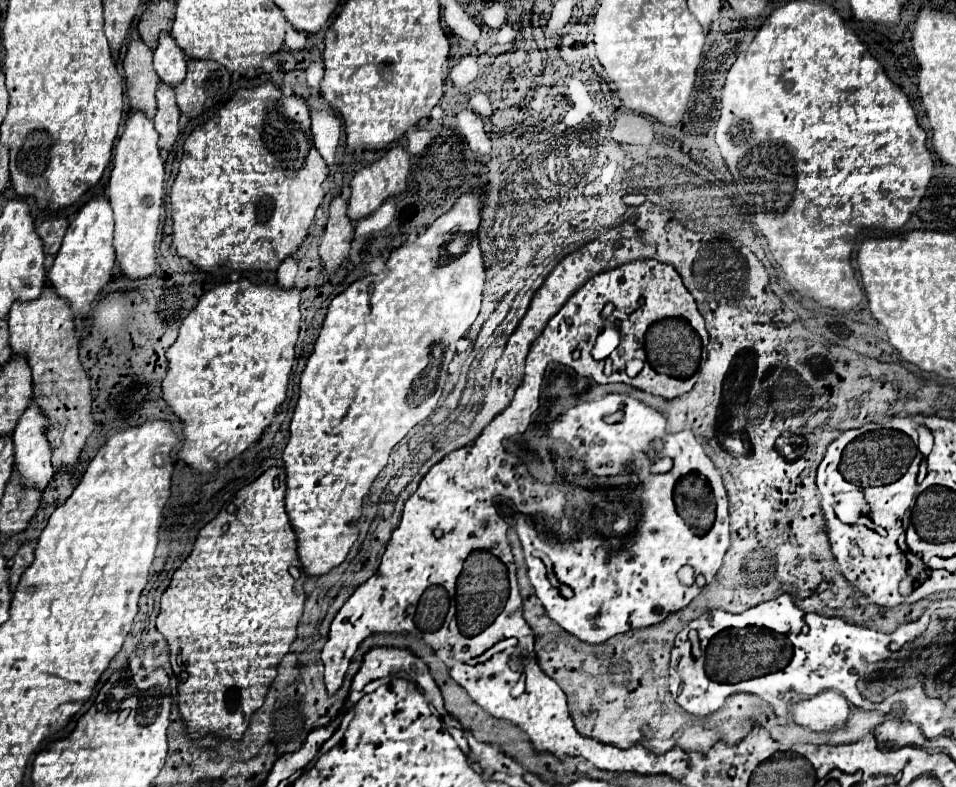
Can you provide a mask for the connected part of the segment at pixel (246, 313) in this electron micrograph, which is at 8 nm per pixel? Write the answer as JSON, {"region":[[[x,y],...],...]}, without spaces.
{"region":[[[238,280],[236,284],[222,284],[222,286],[216,286],[212,288],[210,292],[206,292],[198,306],[194,310],[190,310],[190,314],[184,318],[182,326],[180,326],[180,334],[178,334],[178,340],[170,346],[170,350],[166,352],[166,358],[168,358],[168,372],[162,380],[162,396],[166,400],[166,404],[170,406],[170,410],[182,420],[184,428],[184,446],[182,450],[178,452],[178,458],[182,462],[186,462],[196,474],[208,474],[208,472],[214,472],[214,470],[220,470],[224,468],[232,458],[236,458],[238,454],[242,454],[250,444],[254,444],[264,428],[272,422],[274,414],[276,414],[276,408],[286,400],[286,392],[288,392],[288,378],[290,378],[290,370],[292,370],[292,364],[294,364],[294,344],[296,344],[296,338],[298,338],[298,330],[300,330],[300,292],[298,290],[282,290],[278,288],[276,284],[252,284],[250,280]]]}

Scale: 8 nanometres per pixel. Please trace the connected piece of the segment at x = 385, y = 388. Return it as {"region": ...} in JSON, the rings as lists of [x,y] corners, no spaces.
{"region":[[[472,192],[472,194],[462,194],[458,198],[458,202],[452,206],[452,210],[448,214],[442,214],[424,234],[420,234],[416,238],[414,244],[406,242],[404,246],[396,248],[388,262],[386,262],[386,270],[378,276],[372,276],[370,280],[362,280],[362,282],[354,282],[348,290],[344,290],[342,294],[338,294],[326,314],[324,326],[320,330],[320,336],[314,344],[314,350],[308,358],[308,364],[302,372],[300,378],[300,398],[292,416],[292,424],[290,424],[290,440],[284,448],[284,472],[286,472],[286,514],[290,520],[290,526],[296,532],[296,544],[298,544],[298,558],[302,562],[302,570],[306,576],[322,576],[328,574],[334,566],[342,564],[352,548],[352,544],[358,538],[358,528],[356,522],[360,518],[362,512],[362,502],[364,496],[368,494],[372,482],[376,480],[376,476],[380,474],[380,470],[386,466],[390,450],[420,422],[424,422],[432,410],[438,404],[438,398],[442,396],[444,390],[444,382],[448,376],[448,364],[452,362],[454,354],[456,354],[456,342],[466,334],[466,330],[474,324],[478,312],[480,312],[480,302],[482,302],[482,288],[484,288],[484,278],[486,278],[486,268],[482,262],[482,252],[478,246],[478,224],[480,224],[480,210],[482,210],[482,202],[484,196],[480,192]]]}

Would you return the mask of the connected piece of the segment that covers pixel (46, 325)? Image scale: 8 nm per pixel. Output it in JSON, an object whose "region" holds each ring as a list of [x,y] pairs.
{"region":[[[46,286],[38,300],[12,306],[8,314],[8,328],[12,352],[24,356],[32,370],[32,398],[40,412],[48,418],[46,434],[52,450],[52,464],[58,472],[68,472],[76,466],[86,438],[94,430],[90,412],[90,380],[78,360],[74,316],[70,316],[70,308],[54,296],[54,288]]]}

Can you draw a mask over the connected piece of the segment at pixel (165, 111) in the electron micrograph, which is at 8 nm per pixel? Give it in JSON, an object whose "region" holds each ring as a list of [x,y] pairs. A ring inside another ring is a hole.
{"region":[[[160,84],[156,90],[156,100],[158,100],[158,114],[154,118],[154,126],[160,134],[158,146],[160,146],[160,150],[170,152],[174,142],[176,142],[176,136],[180,132],[180,128],[178,128],[180,112],[176,106],[174,90],[166,88],[166,84]]]}

